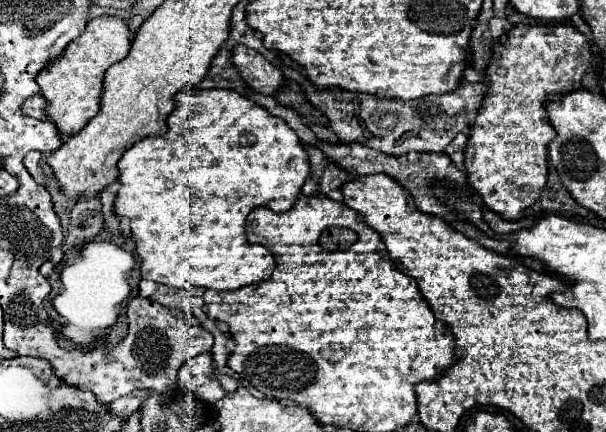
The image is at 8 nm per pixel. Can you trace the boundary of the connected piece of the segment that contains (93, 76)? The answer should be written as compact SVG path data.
M100 16L86 24L82 36L78 36L66 50L46 64L46 68L36 76L40 94L46 100L46 116L58 130L60 138L70 138L78 134L98 112L100 112L100 90L104 72L128 56L132 44L132 32L122 18Z

